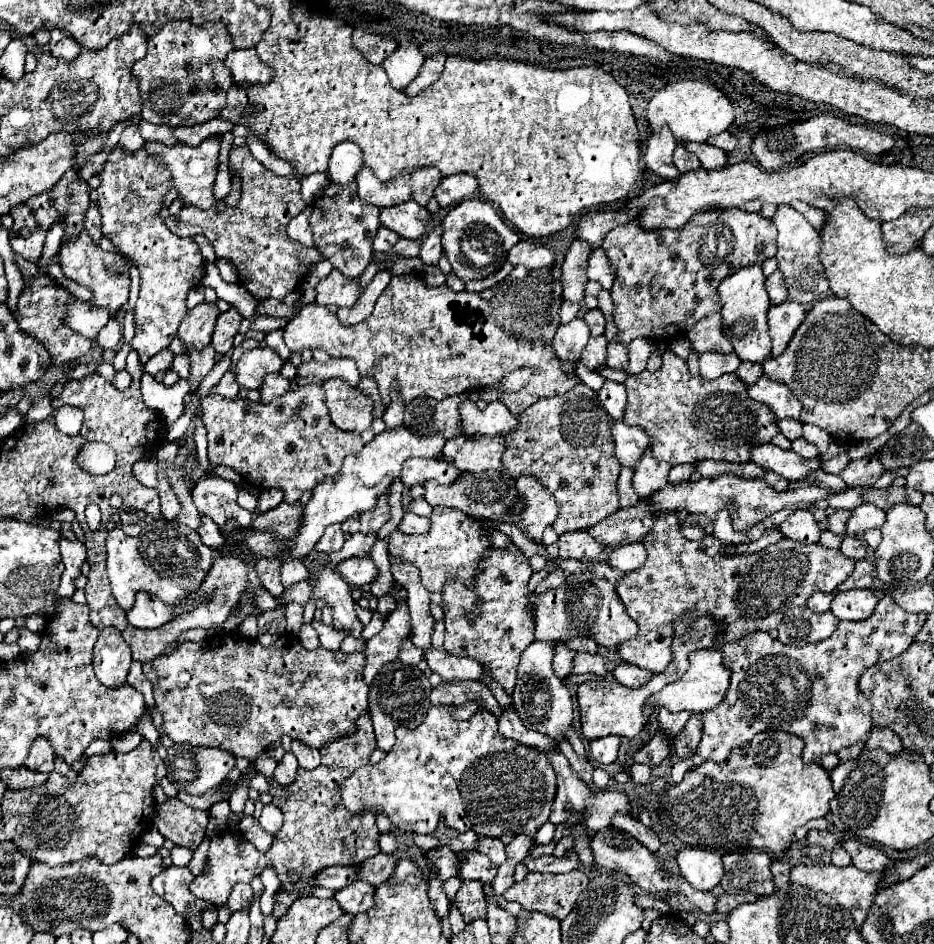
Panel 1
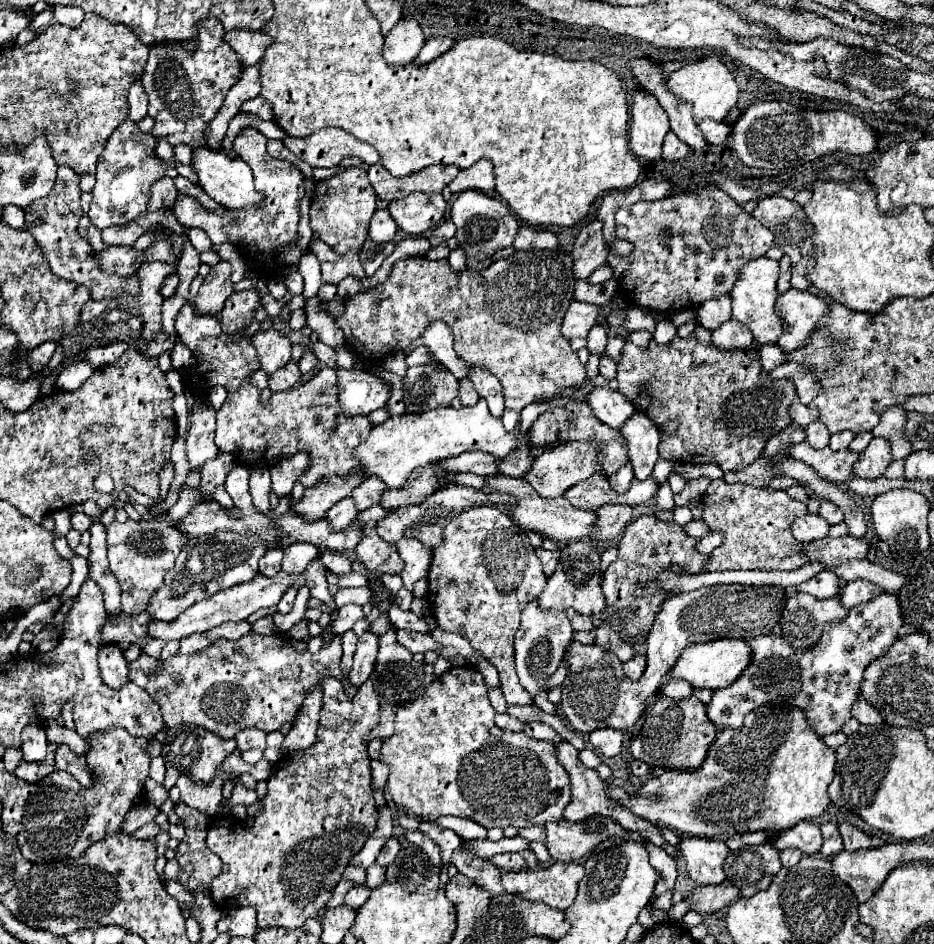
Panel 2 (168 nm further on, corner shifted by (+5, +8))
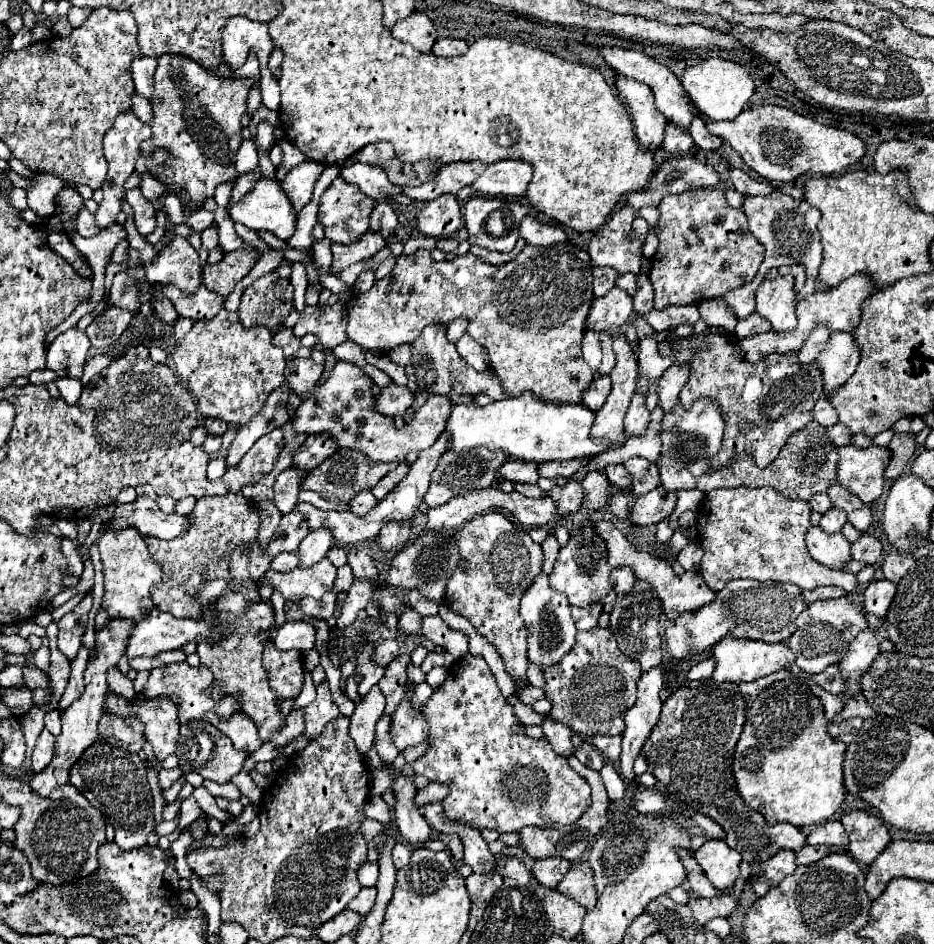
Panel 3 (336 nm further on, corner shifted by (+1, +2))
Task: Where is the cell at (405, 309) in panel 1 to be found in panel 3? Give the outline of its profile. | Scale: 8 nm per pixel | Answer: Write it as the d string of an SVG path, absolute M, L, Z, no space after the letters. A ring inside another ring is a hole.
M570 242L556 246L526 246L512 262L492 266L474 254L464 254L452 262L434 262L428 250L418 250L414 256L400 256L392 272L376 280L368 292L354 294L346 302L348 338L364 350L390 352L400 344L412 344L428 324L448 324L456 318L466 318L466 332L488 350L490 368L498 374L504 392L518 398L522 392L532 392L544 402L580 404L584 390L592 382L592 370L582 358L580 344L584 336L584 318L590 310L592 266L586 250Z

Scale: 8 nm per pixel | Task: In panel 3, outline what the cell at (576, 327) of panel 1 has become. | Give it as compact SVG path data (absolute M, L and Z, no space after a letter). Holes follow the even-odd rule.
M612 288L606 296L596 298L586 318L586 330L602 332L626 324L632 318L632 296L620 288Z

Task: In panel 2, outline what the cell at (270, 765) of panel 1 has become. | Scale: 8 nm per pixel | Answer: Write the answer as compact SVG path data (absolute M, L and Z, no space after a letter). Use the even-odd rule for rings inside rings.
M248 728L248 730L242 730L238 732L236 736L236 742L238 742L238 748L244 752L244 750L250 750L250 748L266 748L266 734L262 730L256 730L256 728Z

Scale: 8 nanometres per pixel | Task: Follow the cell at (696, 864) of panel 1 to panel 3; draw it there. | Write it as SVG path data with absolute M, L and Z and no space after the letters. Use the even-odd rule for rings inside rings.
M706 840L704 846L694 852L694 860L702 866L708 880L720 892L730 890L740 874L740 854L724 840Z

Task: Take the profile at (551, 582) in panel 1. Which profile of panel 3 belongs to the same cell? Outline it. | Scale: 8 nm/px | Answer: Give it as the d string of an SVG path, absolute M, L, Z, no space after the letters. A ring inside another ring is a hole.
M550 534L550 538L542 544L542 550L544 550L544 572L550 574L554 570L554 564L558 560L558 550L560 550L554 534Z

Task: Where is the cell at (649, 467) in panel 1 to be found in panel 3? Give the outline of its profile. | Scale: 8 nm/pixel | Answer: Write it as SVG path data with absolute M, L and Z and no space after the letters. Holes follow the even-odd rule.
M634 394L626 420L624 420L624 430L628 436L642 436L648 428L648 416L650 412L644 408L644 396Z

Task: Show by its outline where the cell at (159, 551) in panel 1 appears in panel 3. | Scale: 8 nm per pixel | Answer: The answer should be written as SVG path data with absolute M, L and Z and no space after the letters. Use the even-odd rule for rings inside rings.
M134 526L122 528L120 532L106 532L98 542L102 564L104 564L104 606L110 618L132 618L136 622L144 620L152 610L152 594L150 590L160 582L162 570L158 562L148 552L146 538Z

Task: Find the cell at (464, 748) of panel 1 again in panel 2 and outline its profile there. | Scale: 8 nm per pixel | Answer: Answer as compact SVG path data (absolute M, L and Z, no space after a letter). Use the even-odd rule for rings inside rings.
M456 666L446 670L440 678L436 678L426 690L424 694L412 702L406 708L400 708L396 712L396 724L394 724L394 734L390 738L384 740L382 752L380 752L380 762L390 764L390 776L388 776L388 794L392 796L392 800L404 808L408 814L420 816L420 818L428 818L428 820L436 820L440 816L460 816L460 818L470 818L478 824L482 824L484 828L506 828L506 826L516 826L516 828L524 828L524 826L536 826L536 824L544 824L548 820L558 822L560 818L564 818L564 808L570 802L570 776L568 772L564 772L564 766L560 766L560 762L556 762L556 746L544 740L536 740L530 738L526 732L510 732L510 730L502 730L494 724L494 708L490 706L488 700L488 690L484 686L482 674L470 666Z

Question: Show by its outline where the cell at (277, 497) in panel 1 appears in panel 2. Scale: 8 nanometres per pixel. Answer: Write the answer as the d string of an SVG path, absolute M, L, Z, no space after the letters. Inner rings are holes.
M296 452L296 456L288 456L280 460L280 464L272 466L272 492L278 496L286 496L292 486L298 482L298 478L306 472L308 468L308 454L306 452Z

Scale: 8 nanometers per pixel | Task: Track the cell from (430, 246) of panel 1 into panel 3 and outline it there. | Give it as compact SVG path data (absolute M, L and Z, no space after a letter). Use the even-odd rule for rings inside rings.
M460 228L456 234L452 234L450 238L446 238L446 240L438 240L436 242L436 248L440 248L442 252L454 252L456 248L458 248L458 244L462 242L462 240L466 240L466 230L464 228Z

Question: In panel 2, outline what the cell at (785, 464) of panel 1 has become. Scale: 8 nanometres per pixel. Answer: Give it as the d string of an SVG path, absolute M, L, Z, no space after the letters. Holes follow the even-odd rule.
M800 442L790 446L790 456L800 460L820 472L826 480L834 484L844 484L846 480L854 478L854 462L860 458L854 450L832 450L832 448L812 448L808 442Z

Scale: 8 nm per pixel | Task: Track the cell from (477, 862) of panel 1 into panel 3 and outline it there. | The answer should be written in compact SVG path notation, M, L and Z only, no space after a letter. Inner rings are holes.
M542 858L542 860L534 860L528 864L532 876L546 888L554 888L556 882L560 882L560 878L564 878L564 874L568 872L568 868L572 866L568 860L564 858Z

